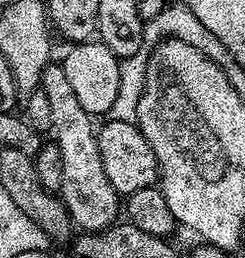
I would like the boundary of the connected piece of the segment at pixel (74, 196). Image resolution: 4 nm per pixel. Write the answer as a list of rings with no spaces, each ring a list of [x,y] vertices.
[[[50,64],[44,69],[44,75],[40,80],[40,89],[46,92],[46,100],[50,100],[50,120],[51,129],[56,130],[54,144],[62,152],[62,184],[58,191],[58,197],[68,209],[68,215],[72,217],[73,227],[84,232],[94,230],[105,230],[108,226],[117,221],[116,213],[121,213],[122,198],[117,194],[114,184],[110,184],[110,179],[106,176],[106,168],[102,168],[102,152],[98,152],[97,127],[92,127],[93,115],[78,104],[78,96],[74,96],[74,91],[64,71],[63,65]]]

